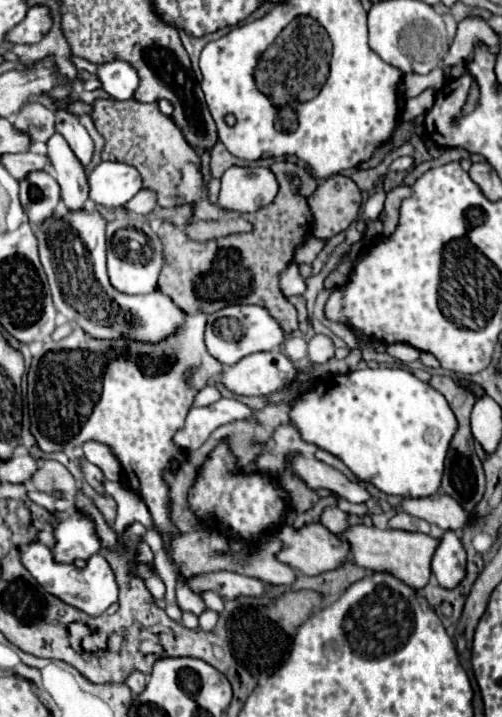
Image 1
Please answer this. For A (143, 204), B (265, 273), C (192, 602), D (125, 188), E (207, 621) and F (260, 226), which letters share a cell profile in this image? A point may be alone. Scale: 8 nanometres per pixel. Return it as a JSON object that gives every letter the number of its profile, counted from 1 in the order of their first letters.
{"A":1,"B":2,"C":3,"D":4,"E":5,"F":2}

